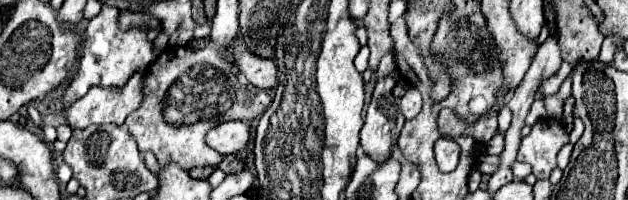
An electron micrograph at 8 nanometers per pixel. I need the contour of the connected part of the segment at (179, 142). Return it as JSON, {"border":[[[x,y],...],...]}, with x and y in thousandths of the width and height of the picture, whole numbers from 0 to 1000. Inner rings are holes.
{"border":[[[268,230],[248,310],[229,360],[229,500],[220,550],[201,590],[201,630],[220,720],[220,750],[242,760],[261,840],[277,810],[290,850],[312,830],[347,830],[354,780],[331,740],[325,670],[360,600],[404,600],[433,510],[430,470],[389,440],[376,360],[338,230],[306,250],[299,230]]]}

